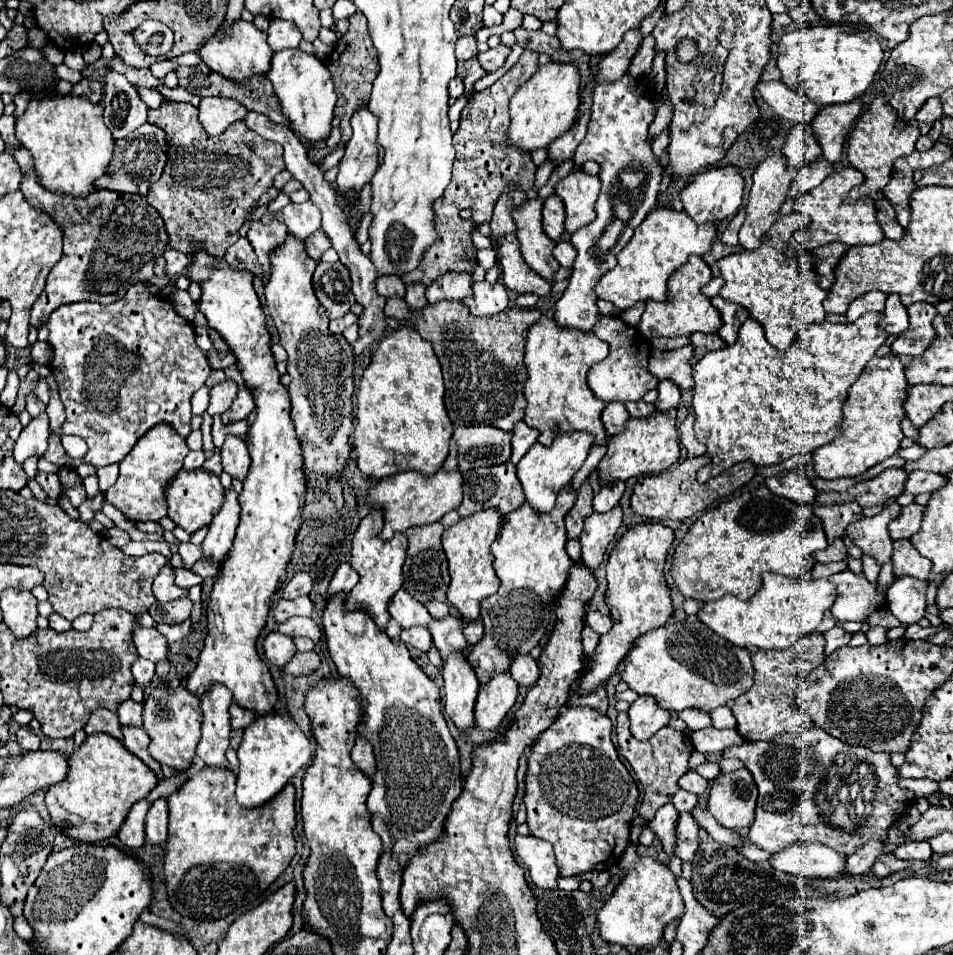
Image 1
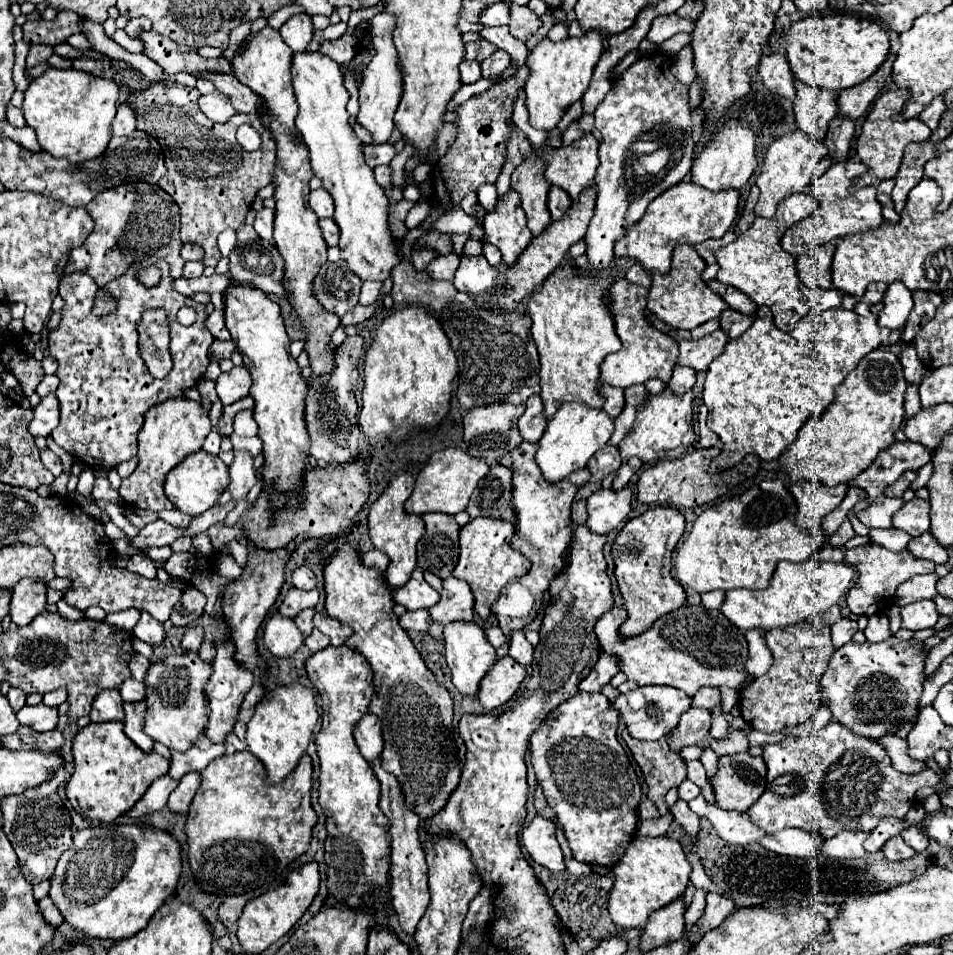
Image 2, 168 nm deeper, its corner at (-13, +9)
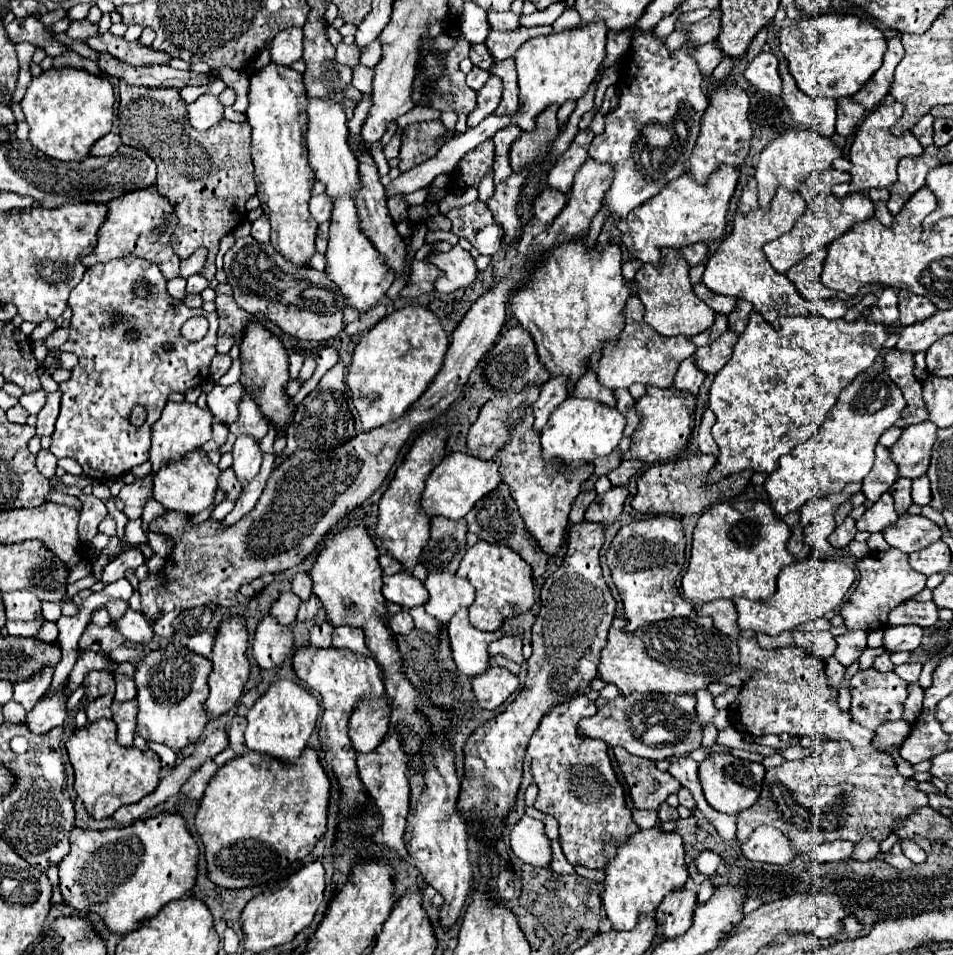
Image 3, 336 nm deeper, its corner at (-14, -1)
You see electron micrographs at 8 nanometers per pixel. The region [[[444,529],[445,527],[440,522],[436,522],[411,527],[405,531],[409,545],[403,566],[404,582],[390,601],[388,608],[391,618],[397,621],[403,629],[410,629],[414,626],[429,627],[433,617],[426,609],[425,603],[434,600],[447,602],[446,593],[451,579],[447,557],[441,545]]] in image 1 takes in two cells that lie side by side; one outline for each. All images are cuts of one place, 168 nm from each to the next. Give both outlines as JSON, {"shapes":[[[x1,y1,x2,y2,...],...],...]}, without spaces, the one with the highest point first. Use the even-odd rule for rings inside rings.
{"shapes":[[[440,523,419,525,405,531,409,545,403,566,404,582,401,589,412,595,420,603,429,601,447,602,447,589,450,585,450,572,447,557,444,554,441,537,445,527]],[[405,589,396,592,389,603,388,612,403,629,410,629,414,626,429,627,430,622,433,621,425,604,416,601]]]}

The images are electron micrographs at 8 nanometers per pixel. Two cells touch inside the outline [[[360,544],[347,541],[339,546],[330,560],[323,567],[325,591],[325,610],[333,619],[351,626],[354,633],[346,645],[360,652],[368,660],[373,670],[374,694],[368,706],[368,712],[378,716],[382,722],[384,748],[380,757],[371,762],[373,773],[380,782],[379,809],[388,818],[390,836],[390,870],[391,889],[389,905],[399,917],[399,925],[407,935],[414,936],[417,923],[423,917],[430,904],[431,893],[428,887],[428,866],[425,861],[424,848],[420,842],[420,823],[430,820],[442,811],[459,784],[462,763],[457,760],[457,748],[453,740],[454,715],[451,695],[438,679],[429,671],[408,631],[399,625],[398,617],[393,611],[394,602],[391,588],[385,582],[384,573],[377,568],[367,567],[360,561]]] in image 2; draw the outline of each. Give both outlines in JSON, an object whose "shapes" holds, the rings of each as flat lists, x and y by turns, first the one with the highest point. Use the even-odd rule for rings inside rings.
{"shapes":[[[347,541,339,546,330,560,323,567,325,591,325,610,333,619,351,626,354,633,347,640,346,645,360,652,368,660,373,670,374,694,368,706,368,712,378,716,382,722,384,748,381,752,382,767,386,772,395,776,404,794,405,803,412,807,421,822,430,820,432,816,442,811,443,806,450,800,459,784,462,763,457,760,457,748,453,740,454,715,451,695,438,679,429,671,408,631,399,625,398,617,393,611,394,602,391,588,385,582,384,573,377,568,367,567,360,561,360,544]],[[382,757,370,763,373,773,380,782,379,809,388,818,388,833,390,836,390,870,391,889,389,905,395,909,399,917,399,925,407,935,414,936,417,923,423,917,430,904,431,893,428,887,428,866,425,861,424,848,420,842,420,819,412,807,404,801,403,791,395,776,382,767]]]}

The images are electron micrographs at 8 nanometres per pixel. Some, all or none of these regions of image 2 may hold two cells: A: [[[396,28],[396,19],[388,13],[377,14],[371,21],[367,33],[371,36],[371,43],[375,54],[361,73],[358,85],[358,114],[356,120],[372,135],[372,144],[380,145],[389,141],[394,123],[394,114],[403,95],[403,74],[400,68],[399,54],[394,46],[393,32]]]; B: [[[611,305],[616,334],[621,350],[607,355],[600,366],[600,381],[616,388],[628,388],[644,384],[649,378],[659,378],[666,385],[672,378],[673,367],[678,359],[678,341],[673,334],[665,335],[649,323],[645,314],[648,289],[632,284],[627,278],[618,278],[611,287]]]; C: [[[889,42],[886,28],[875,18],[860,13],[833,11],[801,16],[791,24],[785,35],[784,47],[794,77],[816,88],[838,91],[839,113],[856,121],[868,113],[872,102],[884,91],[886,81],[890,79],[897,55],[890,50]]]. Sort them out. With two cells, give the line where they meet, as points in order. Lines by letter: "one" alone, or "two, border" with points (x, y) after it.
A: one
B: one
C: two, border (890, 50), (886, 58), (873, 73), (859, 83), (838, 91)

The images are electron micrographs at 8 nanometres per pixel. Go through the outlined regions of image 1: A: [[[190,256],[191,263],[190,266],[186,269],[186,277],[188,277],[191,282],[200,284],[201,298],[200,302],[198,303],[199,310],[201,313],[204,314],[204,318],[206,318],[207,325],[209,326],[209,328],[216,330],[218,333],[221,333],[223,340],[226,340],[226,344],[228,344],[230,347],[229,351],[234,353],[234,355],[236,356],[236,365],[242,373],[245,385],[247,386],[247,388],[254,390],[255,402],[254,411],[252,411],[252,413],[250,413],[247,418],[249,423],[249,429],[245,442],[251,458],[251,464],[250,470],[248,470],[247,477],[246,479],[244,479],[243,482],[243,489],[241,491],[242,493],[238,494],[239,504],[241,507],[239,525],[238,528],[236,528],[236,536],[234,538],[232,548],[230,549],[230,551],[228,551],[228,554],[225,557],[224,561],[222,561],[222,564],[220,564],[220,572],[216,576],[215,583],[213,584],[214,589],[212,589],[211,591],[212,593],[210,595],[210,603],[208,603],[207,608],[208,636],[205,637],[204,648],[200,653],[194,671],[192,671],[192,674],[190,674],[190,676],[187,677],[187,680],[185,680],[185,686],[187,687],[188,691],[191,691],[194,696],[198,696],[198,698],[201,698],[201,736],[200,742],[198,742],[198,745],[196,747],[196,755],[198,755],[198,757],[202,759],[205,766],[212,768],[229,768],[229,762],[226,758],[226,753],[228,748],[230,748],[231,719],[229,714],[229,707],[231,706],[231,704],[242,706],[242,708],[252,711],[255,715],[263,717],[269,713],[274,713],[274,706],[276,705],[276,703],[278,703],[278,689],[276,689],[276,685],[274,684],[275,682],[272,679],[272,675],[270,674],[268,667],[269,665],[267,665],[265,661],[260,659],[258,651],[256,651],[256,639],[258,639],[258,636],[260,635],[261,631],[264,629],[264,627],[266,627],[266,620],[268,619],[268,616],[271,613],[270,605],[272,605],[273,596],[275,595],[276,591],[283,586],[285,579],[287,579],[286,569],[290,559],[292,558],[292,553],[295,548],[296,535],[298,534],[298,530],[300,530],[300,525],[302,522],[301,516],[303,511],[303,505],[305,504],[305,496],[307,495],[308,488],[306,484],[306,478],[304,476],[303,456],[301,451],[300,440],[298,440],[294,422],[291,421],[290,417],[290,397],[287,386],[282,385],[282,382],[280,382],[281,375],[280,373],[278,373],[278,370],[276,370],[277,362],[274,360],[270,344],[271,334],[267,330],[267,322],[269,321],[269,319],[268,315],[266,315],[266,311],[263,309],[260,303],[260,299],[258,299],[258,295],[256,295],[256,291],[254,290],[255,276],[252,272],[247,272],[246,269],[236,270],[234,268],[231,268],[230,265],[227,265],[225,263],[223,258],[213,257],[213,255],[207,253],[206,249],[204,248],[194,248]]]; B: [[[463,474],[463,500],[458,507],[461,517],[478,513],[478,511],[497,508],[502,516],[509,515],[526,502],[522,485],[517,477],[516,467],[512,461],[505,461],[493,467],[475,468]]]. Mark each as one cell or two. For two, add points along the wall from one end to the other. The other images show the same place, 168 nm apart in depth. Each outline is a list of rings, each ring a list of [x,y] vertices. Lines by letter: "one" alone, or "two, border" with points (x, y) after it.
A: two, border (201, 698), (215, 683), (219, 683), (223, 684), (231, 693), (231, 701), (233, 703)
B: one

